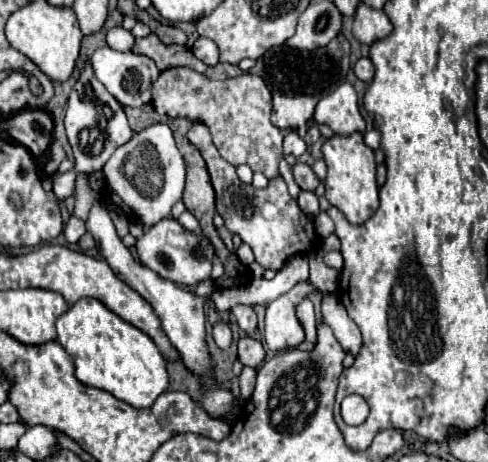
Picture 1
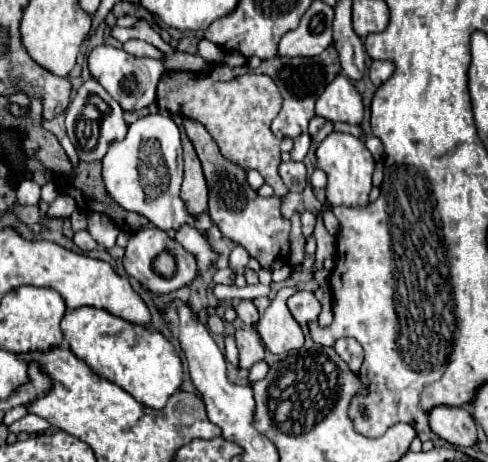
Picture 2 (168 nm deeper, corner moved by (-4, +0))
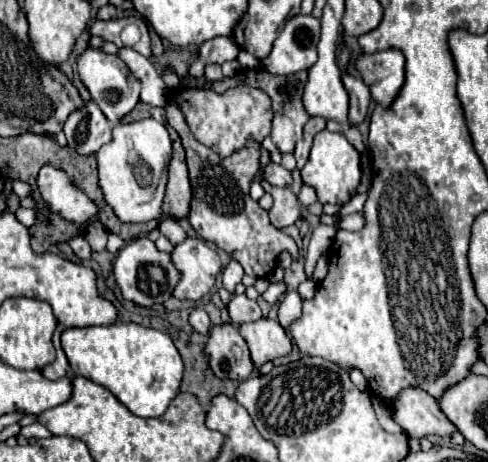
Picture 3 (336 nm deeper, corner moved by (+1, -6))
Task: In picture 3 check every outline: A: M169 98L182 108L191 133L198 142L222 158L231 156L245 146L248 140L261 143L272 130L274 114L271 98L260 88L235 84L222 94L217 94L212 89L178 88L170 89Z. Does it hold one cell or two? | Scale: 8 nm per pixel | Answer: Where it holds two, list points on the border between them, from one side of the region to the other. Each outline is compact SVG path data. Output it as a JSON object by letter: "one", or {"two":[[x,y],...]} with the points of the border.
{"A":"one"}

